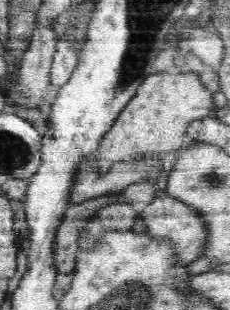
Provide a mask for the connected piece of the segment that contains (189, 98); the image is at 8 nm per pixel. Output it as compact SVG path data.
M148 75L138 87L134 97L120 111L118 119L104 135L98 145L96 155L97 173L100 177L108 173L115 163L124 163L124 159L135 157L140 159L151 153L159 159L176 155L183 149L187 125L210 115L208 107L212 107L212 95L196 75Z

